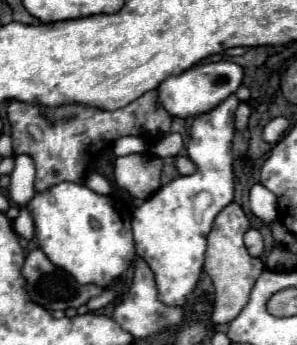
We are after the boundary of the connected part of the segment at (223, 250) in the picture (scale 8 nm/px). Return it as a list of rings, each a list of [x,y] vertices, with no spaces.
[[[228,204],[214,220],[214,226],[208,234],[208,258],[204,262],[206,274],[214,282],[214,303],[212,307],[212,322],[214,324],[226,324],[240,314],[240,310],[248,304],[254,282],[264,270],[264,264],[260,258],[252,258],[242,242],[244,232],[250,228],[250,222],[242,208],[238,204]]]

